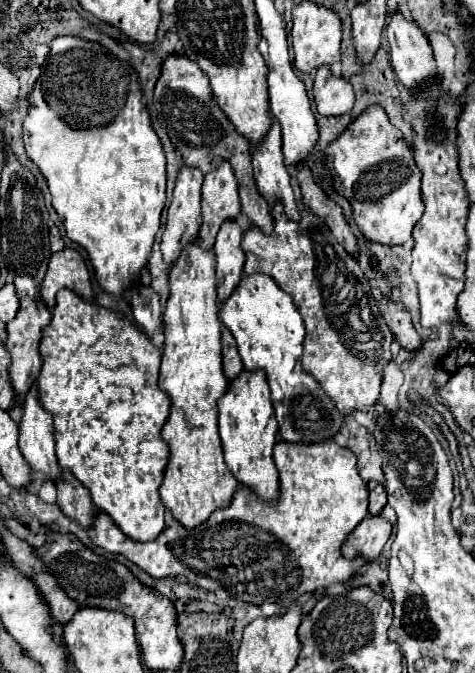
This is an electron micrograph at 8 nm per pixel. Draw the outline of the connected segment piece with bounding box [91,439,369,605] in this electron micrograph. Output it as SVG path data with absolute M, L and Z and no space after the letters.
M277 441L275 443L275 465L279 469L279 497L275 501L263 501L251 487L247 485L237 485L237 491L231 499L231 503L227 507L221 507L221 509L215 509L209 519L205 523L201 523L199 527L195 529L185 529L181 523L173 523L169 529L163 529L161 535L155 539L155 541L149 541L149 543L141 543L141 541L135 541L131 537L127 537L125 533L121 533L121 529L113 523L113 519L107 515L107 513L101 513L97 515L95 519L95 525L91 529L91 541L97 545L97 547L103 547L105 551L109 553L121 553L123 557L127 557L129 561L133 561L137 567L141 567L147 575L155 577L155 579L165 579L165 577L185 577L189 585L195 585L195 587L201 587L201 589L207 589L207 591L213 591L213 593L223 593L223 597L227 599L239 599L239 601L245 601L245 603L253 603L253 605L259 605L263 601L269 601L269 603L275 603L275 605L289 605L291 601L295 601L297 597L301 597L303 593L307 591L315 591L315 589L327 589L329 585L333 583L345 583L355 571L357 567L365 565L363 559L355 559L355 561L349 561L341 555L341 543L343 539L359 525L359 521L363 521L367 517L367 485L365 481L359 477L357 473L357 467L355 467L357 459L355 455L347 449L347 447L339 447L335 441L321 441L321 443L289 443L289 441Z

